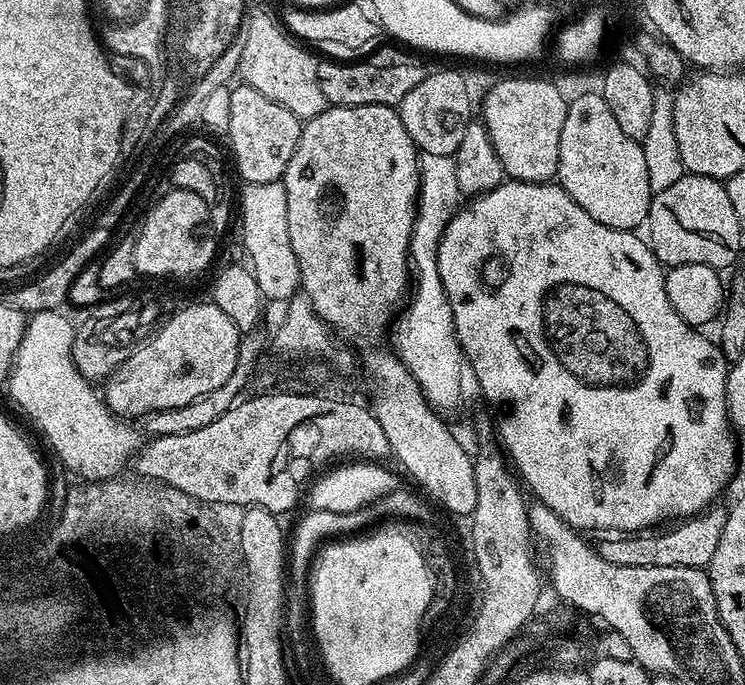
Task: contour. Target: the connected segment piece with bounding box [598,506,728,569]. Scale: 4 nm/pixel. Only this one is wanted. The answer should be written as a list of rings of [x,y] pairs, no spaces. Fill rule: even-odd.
[[[717,506],[709,507],[707,510],[691,517],[685,519],[683,522],[677,523],[680,524],[677,528],[672,528],[669,532],[660,532],[657,531],[655,534],[620,534],[615,538],[608,538],[612,540],[604,540],[601,544],[598,544],[598,551],[602,558],[606,558],[606,562],[614,562],[618,566],[634,566],[635,568],[653,568],[654,566],[682,566],[683,568],[702,568],[707,569],[710,558],[714,558],[714,549],[718,546],[718,538],[722,538],[722,528],[726,526],[726,518],[728,517],[727,511],[722,507],[716,508]]]

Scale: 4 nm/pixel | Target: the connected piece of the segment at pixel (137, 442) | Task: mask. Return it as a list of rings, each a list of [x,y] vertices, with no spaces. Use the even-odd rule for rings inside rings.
[[[63,311],[31,313],[24,325],[24,335],[16,347],[16,359],[12,362],[12,371],[6,381],[12,400],[40,427],[42,435],[48,439],[50,447],[65,469],[80,472],[79,479],[84,482],[111,480],[119,477],[124,463],[131,461],[142,447],[142,432],[139,427],[131,428],[131,423],[121,422],[111,408],[104,403],[101,393],[96,392],[91,383],[80,375],[76,363],[72,360],[72,343],[76,337],[74,324],[62,314]]]

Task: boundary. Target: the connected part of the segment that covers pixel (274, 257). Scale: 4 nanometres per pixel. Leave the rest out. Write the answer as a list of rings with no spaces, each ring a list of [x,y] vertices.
[[[280,180],[262,182],[261,184],[244,184],[244,193],[240,196],[240,220],[244,223],[244,248],[248,251],[247,263],[258,282],[258,290],[262,290],[265,301],[281,300],[287,302],[297,295],[300,288],[300,267],[296,261],[294,250],[290,246],[290,234],[286,222],[286,190]]]

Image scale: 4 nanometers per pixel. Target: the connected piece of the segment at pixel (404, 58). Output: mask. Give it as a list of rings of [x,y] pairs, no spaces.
[[[393,47],[389,52],[373,51],[371,56],[355,62],[321,59],[318,63],[318,86],[322,86],[322,94],[328,99],[329,105],[342,108],[371,104],[399,106],[402,98],[406,98],[406,94],[410,94],[410,90],[414,90],[414,86],[418,86],[418,82],[428,76],[429,69],[424,68],[419,55]]]

